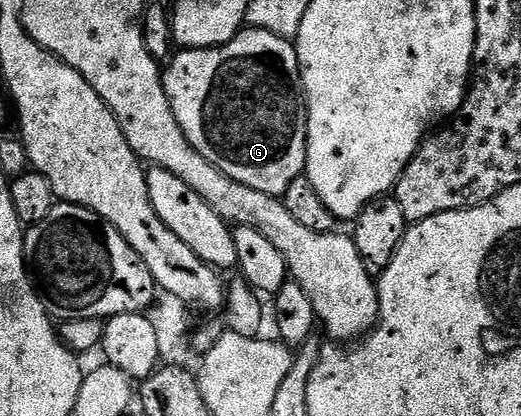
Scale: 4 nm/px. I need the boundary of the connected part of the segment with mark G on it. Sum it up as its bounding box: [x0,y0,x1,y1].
[162,27,306,198]

